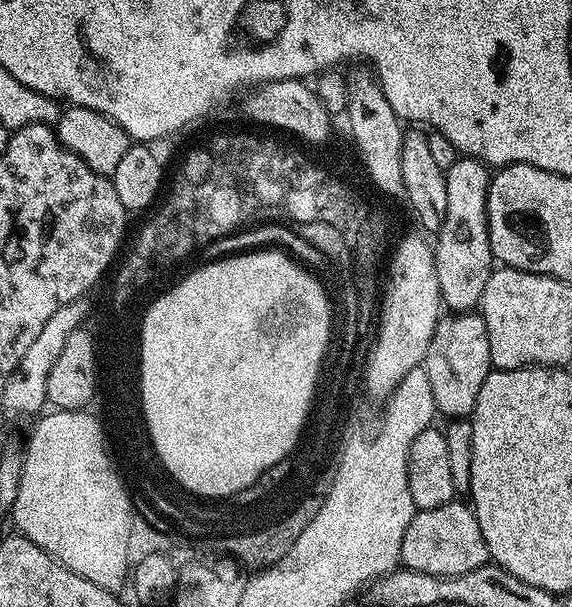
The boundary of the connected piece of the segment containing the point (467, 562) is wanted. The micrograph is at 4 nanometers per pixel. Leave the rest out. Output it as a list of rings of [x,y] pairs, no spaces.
[[[452,501],[428,511],[416,510],[415,516],[409,521],[409,529],[405,529],[405,537],[401,541],[399,557],[406,570],[434,575],[460,575],[469,573],[469,569],[488,566],[489,556],[485,537],[481,537],[481,525],[477,525],[477,517],[470,506],[466,502],[459,502]]]

